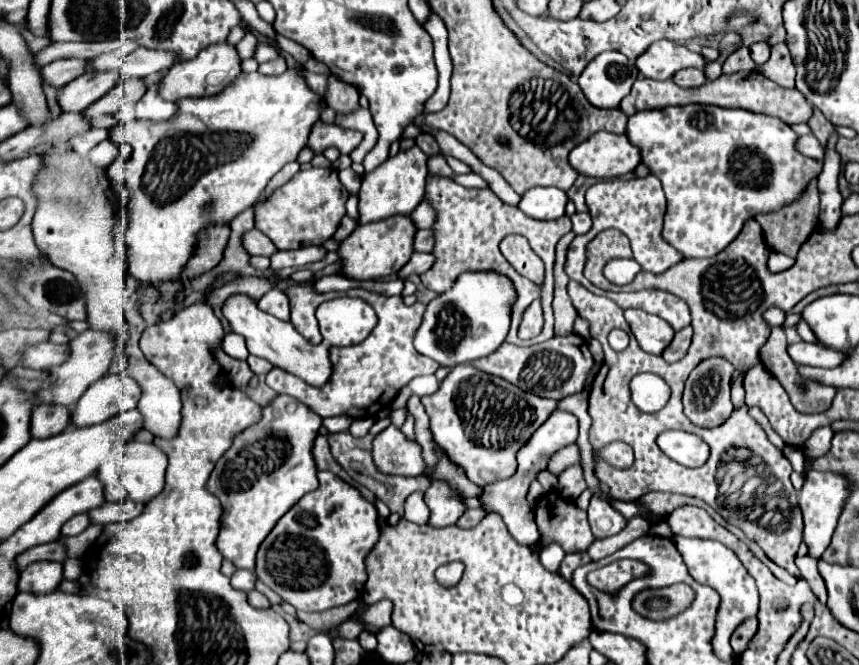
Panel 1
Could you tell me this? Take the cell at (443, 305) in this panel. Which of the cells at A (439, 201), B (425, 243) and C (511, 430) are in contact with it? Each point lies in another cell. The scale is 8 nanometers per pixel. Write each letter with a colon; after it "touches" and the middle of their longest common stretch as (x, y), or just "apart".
A: touches (495, 273)
B: apart
C: touches (459, 364)

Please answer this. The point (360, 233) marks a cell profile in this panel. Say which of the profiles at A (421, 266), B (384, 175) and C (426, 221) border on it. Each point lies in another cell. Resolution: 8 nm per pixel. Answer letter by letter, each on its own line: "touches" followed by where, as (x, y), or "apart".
A: touches (406, 263)
B: touches (383, 218)
C: touches (414, 222)

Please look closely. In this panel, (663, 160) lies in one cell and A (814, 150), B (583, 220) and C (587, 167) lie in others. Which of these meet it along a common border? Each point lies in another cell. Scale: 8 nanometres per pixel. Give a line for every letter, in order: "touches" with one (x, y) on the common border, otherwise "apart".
A: touches (802, 154)
B: apart
C: touches (634, 145)

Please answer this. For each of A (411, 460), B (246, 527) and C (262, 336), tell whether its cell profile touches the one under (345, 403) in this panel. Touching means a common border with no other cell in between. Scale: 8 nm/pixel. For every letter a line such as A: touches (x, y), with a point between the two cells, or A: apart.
A: apart
B: touches (302, 403)
C: touches (303, 380)

